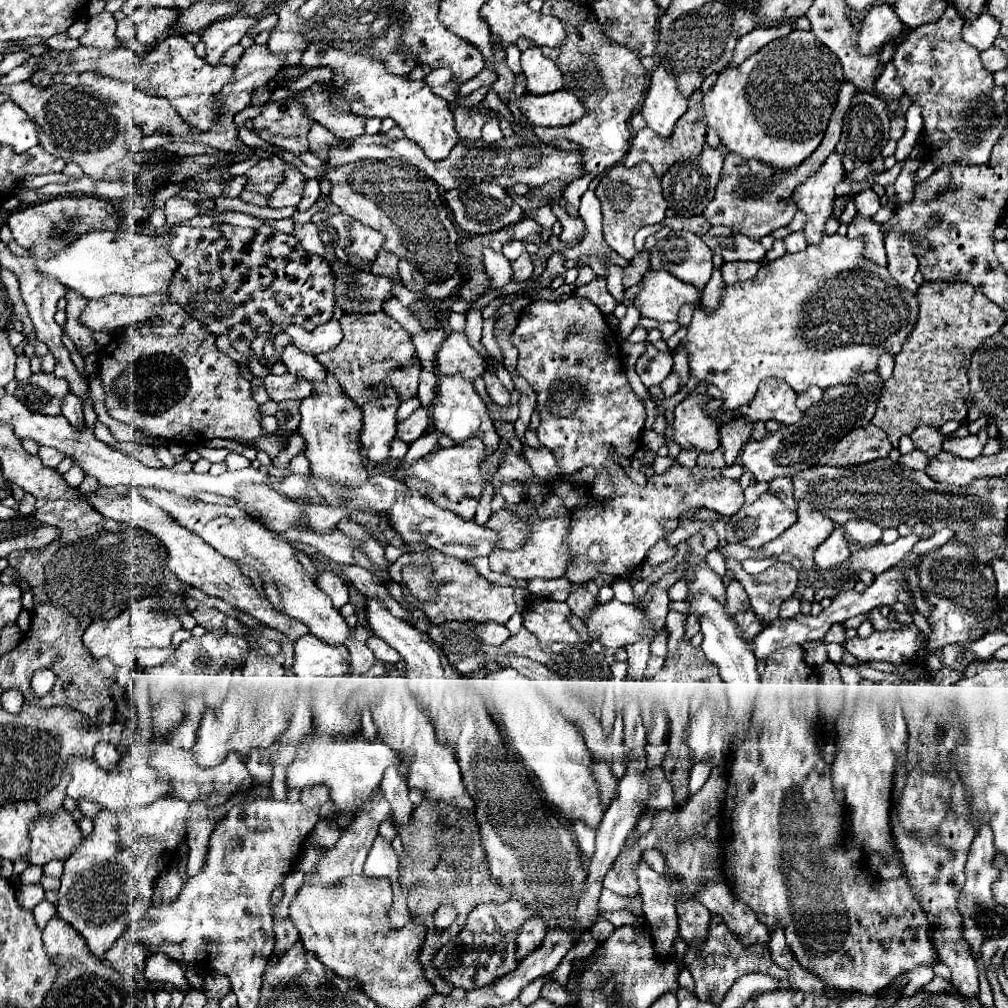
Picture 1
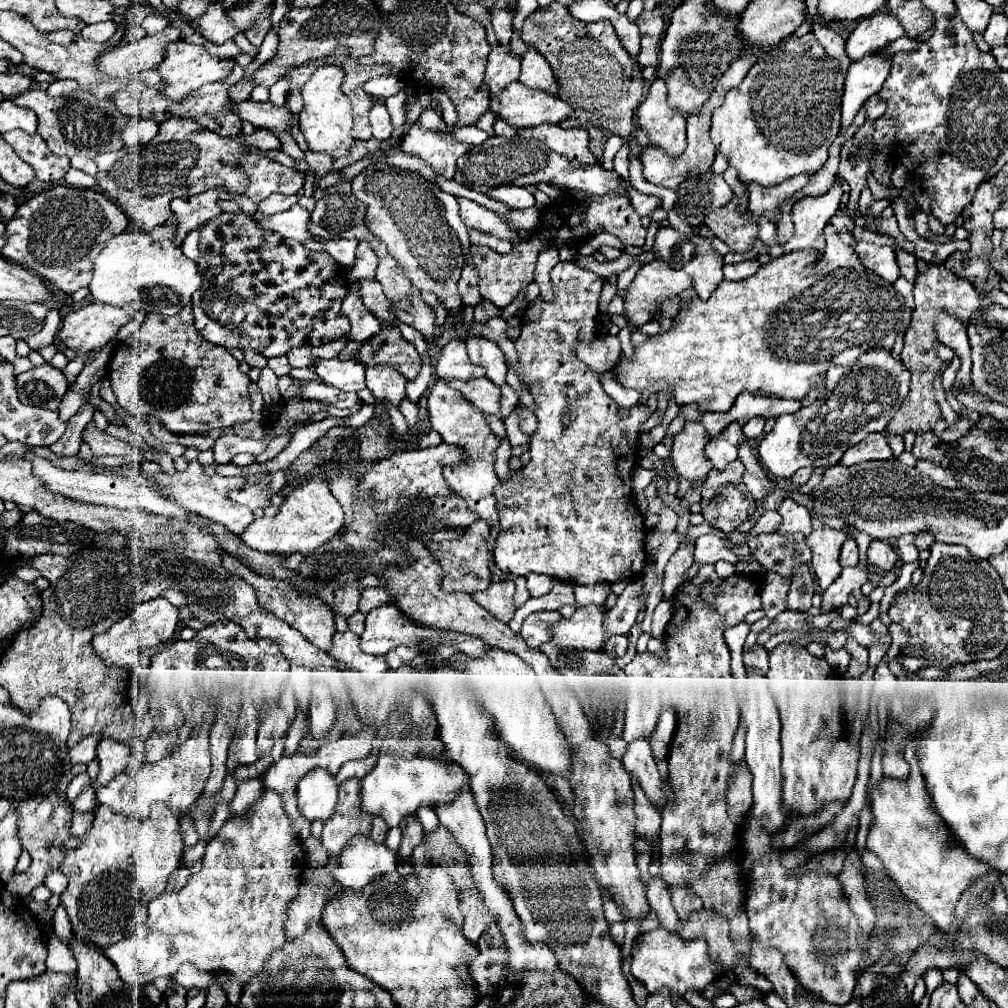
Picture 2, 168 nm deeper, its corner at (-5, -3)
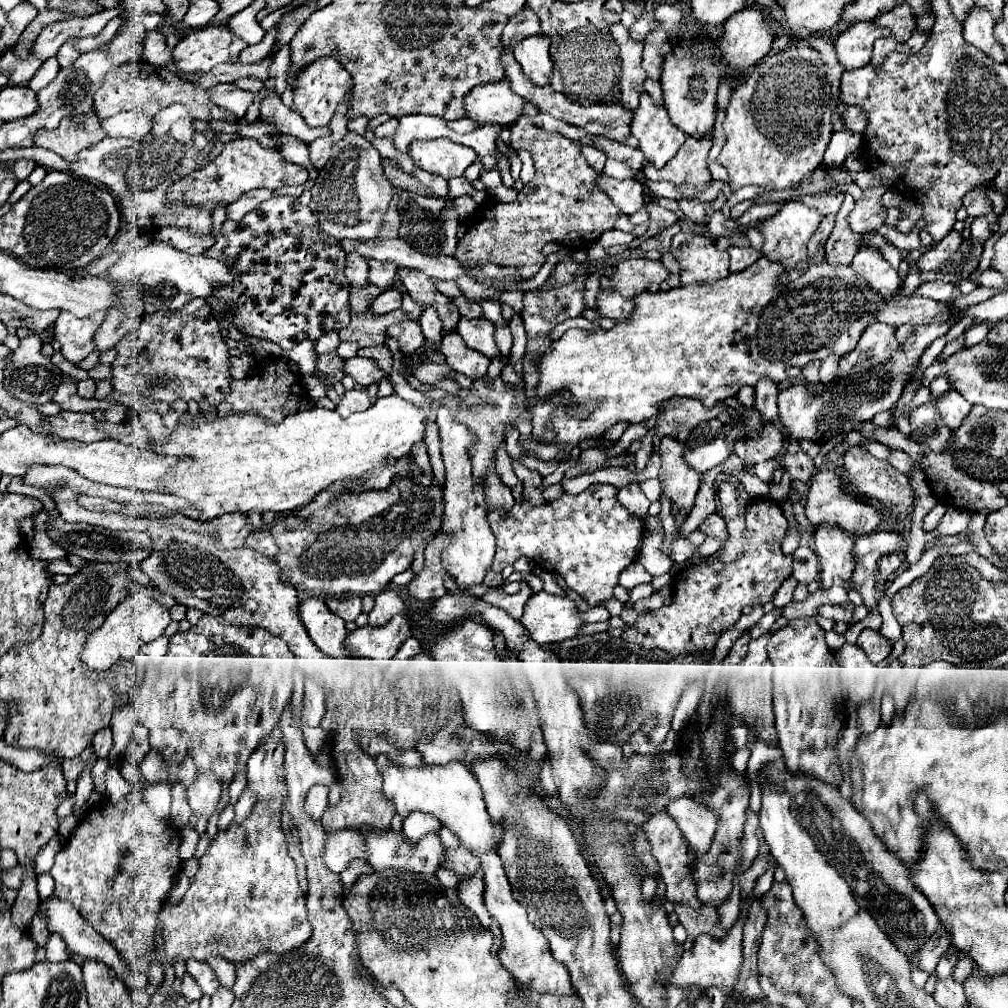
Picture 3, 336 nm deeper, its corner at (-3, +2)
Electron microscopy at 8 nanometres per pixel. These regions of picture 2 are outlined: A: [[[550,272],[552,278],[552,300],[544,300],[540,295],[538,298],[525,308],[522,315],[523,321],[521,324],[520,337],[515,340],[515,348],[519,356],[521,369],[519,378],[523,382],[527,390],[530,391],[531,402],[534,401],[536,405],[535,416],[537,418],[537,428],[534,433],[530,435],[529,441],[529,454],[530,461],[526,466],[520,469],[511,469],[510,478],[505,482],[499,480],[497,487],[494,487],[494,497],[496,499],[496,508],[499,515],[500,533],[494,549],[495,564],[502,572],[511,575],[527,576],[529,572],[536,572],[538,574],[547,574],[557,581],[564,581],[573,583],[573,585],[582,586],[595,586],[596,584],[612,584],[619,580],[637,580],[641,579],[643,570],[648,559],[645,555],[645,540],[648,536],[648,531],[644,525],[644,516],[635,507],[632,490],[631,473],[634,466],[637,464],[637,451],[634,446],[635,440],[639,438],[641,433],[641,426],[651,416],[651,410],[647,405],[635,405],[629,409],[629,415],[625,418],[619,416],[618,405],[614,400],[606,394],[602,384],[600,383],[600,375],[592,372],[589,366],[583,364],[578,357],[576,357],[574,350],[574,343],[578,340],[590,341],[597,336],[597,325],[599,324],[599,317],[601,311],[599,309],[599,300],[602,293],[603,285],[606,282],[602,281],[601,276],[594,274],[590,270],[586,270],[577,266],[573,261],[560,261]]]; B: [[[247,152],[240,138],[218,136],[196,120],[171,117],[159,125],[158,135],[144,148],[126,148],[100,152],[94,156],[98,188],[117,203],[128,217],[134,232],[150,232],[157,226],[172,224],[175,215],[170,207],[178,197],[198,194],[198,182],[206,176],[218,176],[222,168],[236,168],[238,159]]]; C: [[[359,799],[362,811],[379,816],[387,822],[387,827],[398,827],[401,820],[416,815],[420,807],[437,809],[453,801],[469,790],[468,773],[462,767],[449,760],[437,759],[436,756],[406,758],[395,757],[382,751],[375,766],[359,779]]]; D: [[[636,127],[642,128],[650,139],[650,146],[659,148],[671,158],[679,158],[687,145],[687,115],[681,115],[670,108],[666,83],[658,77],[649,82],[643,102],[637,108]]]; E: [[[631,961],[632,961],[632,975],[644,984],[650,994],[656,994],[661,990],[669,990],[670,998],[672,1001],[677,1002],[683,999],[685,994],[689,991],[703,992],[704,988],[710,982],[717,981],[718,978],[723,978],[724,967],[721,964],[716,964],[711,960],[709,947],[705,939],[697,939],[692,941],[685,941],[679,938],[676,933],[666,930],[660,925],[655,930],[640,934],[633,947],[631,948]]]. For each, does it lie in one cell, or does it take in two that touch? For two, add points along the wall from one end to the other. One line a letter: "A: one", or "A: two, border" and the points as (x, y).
A: one
B: one
C: one
D: one
E: one

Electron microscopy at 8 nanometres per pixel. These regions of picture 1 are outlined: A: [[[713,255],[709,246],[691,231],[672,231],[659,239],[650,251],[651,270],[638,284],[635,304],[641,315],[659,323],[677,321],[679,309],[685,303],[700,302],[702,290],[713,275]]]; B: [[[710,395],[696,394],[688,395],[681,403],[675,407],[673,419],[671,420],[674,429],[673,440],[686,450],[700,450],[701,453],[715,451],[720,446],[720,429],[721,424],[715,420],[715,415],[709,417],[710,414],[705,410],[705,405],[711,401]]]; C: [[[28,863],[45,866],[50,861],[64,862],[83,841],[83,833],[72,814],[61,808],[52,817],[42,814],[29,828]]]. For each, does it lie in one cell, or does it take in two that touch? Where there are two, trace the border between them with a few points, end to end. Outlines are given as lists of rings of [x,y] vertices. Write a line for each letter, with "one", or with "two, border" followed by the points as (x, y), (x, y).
A: two, border (651, 270), (666, 270), (701, 290)
B: one
C: one

